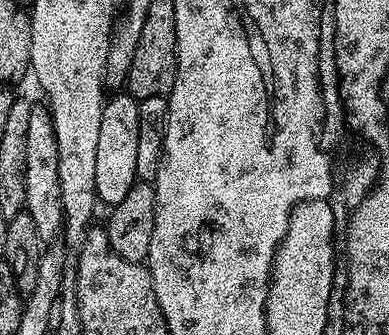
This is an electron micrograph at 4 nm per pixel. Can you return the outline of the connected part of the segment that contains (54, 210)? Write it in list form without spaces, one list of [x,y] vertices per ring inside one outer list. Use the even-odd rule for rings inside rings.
[[[34,108],[30,112],[30,128],[26,132],[26,213],[38,227],[41,243],[52,244],[65,229],[62,208],[62,184],[58,178],[58,140],[54,134],[52,116],[47,109]]]

